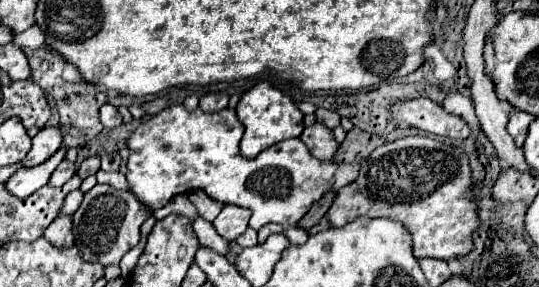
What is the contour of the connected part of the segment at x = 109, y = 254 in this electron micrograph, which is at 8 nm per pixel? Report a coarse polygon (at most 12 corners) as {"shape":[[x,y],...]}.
{"shape":[[97,183],[73,215],[81,257],[119,265],[147,213]]}

